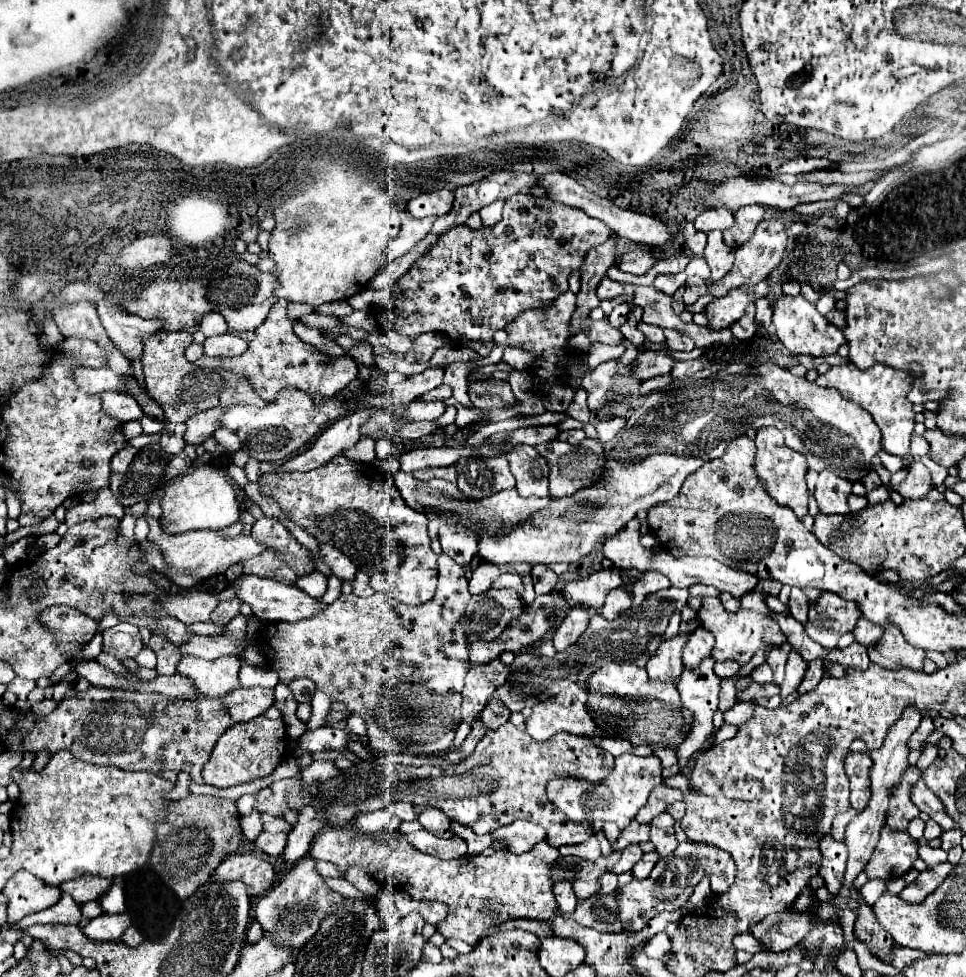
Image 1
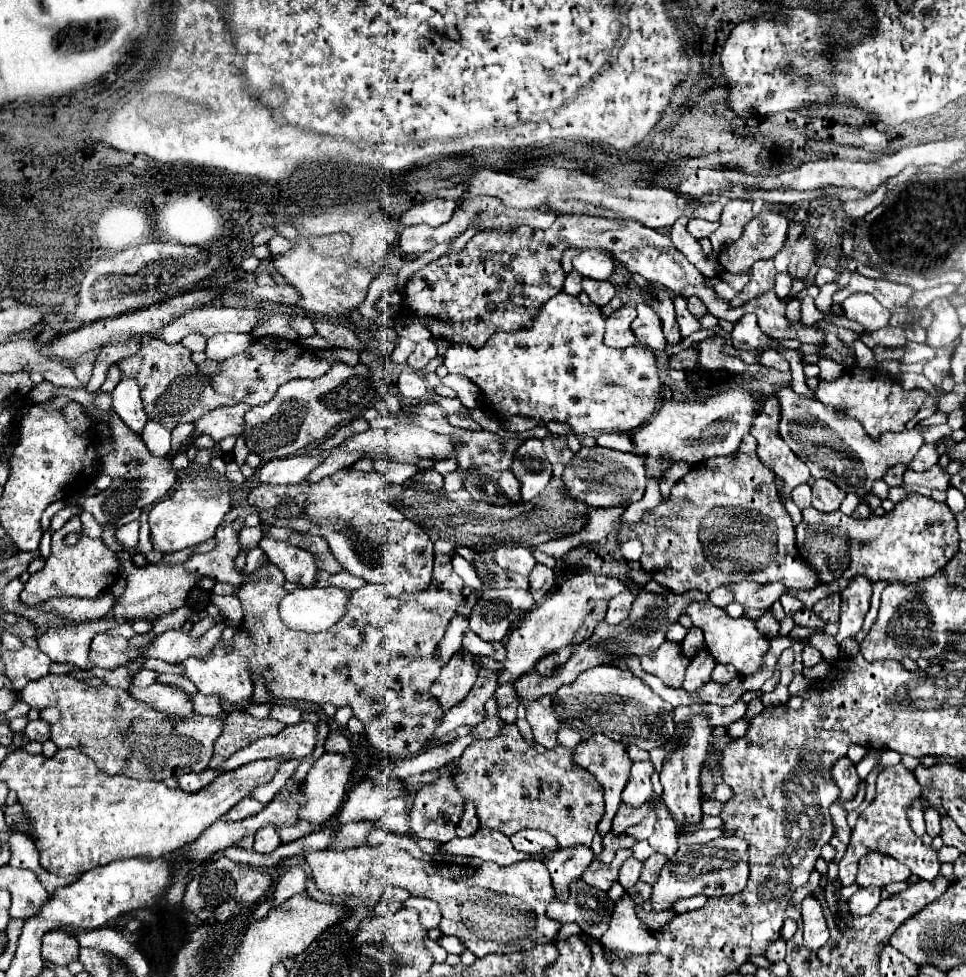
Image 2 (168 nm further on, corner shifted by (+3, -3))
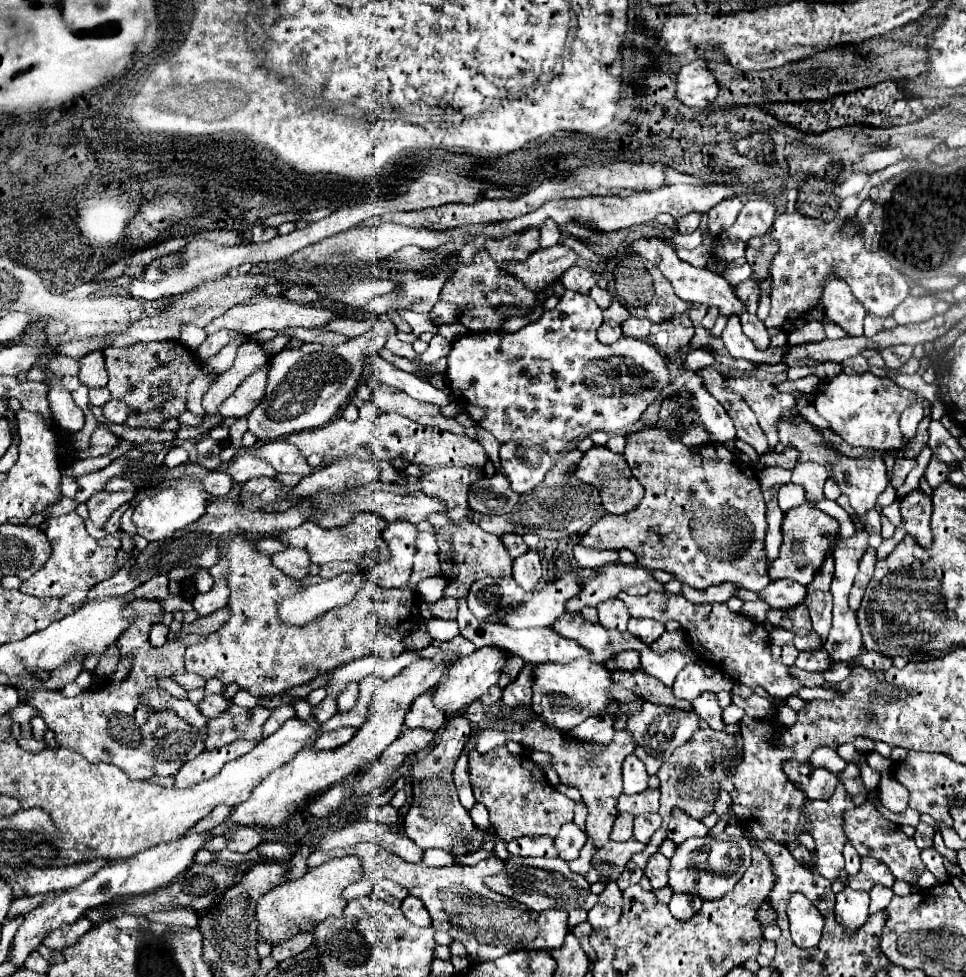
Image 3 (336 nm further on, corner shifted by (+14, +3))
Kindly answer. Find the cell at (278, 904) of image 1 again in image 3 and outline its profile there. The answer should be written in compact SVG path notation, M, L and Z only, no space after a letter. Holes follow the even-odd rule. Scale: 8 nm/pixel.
M262 842L260 848L256 848L264 858L276 860L276 862L286 862L290 858L290 850L280 844L280 842Z

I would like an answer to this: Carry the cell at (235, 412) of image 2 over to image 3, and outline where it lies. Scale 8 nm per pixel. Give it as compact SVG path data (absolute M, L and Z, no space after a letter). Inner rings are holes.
M260 368L260 372L254 372L240 388L230 394L218 408L218 416L222 418L244 418L264 396L266 388L266 378L268 378L268 368Z

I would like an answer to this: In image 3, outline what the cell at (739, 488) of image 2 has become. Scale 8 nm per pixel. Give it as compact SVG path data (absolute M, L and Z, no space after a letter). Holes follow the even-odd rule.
M652 428L628 436L626 460L634 478L644 484L646 494L632 512L602 516L584 534L582 544L592 548L628 548L638 556L642 568L660 568L692 588L732 582L760 592L770 584L770 566L766 558L744 558L742 554L752 542L764 552L766 502L756 474L720 442L686 448L670 440L668 434L668 430ZM746 532L752 532L748 540L744 538Z

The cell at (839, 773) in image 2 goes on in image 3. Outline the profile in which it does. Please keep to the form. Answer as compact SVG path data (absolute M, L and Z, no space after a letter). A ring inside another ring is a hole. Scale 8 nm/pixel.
M784 764L784 770L788 772L788 778L796 780L800 788L804 788L804 794L812 800L828 800L838 784L838 774L830 772L828 768L806 764Z

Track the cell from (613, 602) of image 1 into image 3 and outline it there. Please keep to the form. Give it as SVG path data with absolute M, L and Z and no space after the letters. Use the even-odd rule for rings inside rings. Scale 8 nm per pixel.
M610 598L610 600L604 600L602 604L598 604L598 616L600 616L600 624L604 628L620 630L620 632L626 630L626 624L630 618L628 610L624 608L624 602L620 598Z

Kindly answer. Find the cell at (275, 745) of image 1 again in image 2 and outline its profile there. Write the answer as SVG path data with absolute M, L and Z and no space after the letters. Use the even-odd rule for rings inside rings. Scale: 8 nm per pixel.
M235 710L235 712L227 714L223 720L223 732L215 740L215 752L213 752L209 768L219 768L237 750L249 746L251 742L255 742L263 736L279 734L283 728L285 728L285 724L281 724L277 720L271 720L271 718L257 720L249 712Z

